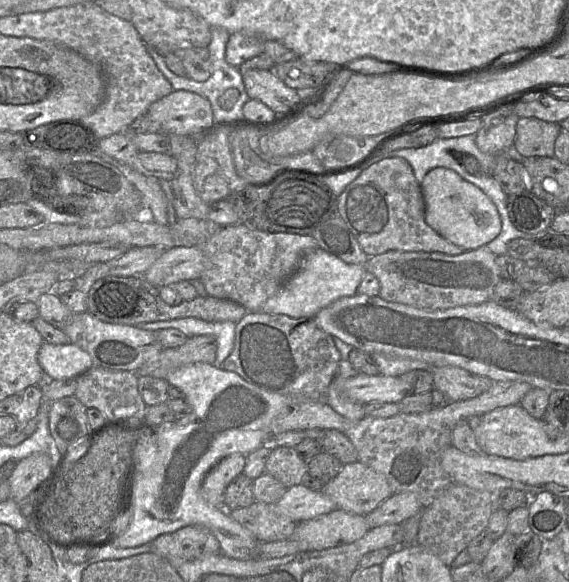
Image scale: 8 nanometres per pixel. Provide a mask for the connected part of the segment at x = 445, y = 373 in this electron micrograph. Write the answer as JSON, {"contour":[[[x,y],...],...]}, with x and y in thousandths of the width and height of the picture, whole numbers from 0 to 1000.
{"contour":[[[798,629],[759,632],[757,639],[763,670],[779,675],[791,691],[837,684],[859,670],[868,658],[852,646]]]}

